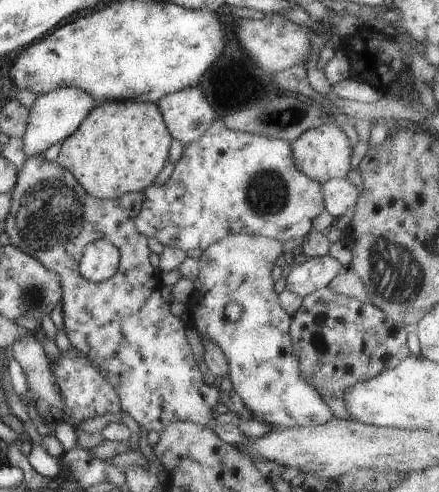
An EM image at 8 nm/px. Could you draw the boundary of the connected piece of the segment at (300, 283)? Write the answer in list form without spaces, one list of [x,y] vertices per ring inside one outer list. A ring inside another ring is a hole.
[[[328,255],[311,257],[290,269],[285,289],[298,297],[304,297],[316,289],[327,287],[340,268],[340,263]]]

